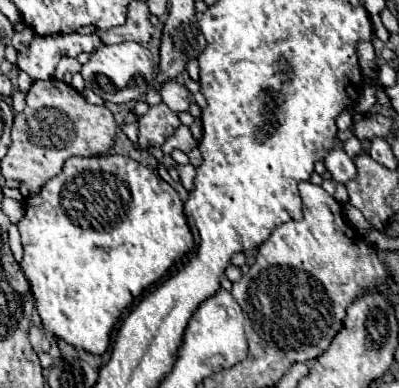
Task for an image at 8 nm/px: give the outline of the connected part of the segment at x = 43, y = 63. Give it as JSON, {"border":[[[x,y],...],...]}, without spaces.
{"border":[[[35,34],[27,54],[17,56],[17,66],[27,72],[33,80],[51,80],[55,78],[55,68],[61,56],[79,56],[81,52],[95,52],[103,42],[97,34],[55,34],[39,36]]]}

